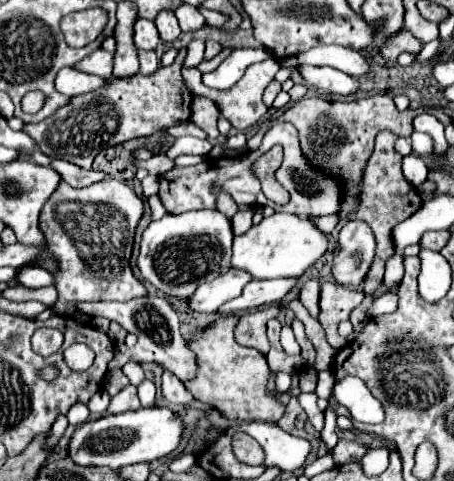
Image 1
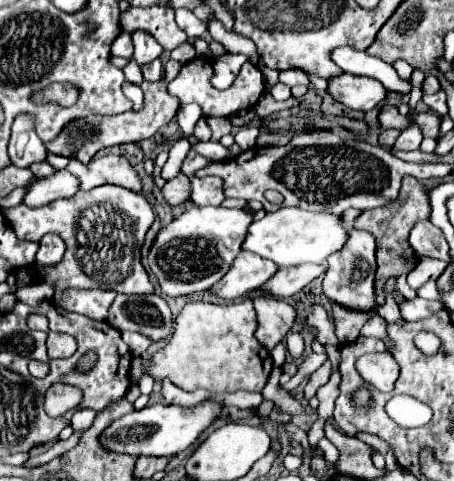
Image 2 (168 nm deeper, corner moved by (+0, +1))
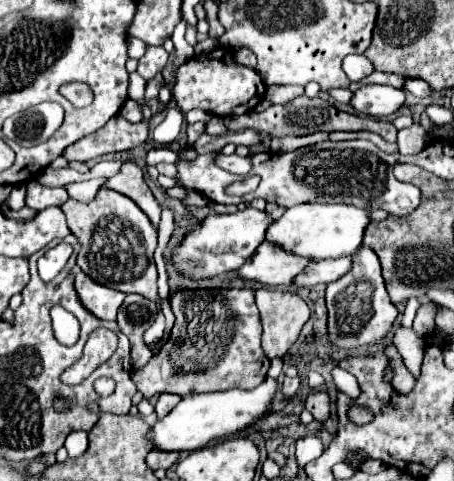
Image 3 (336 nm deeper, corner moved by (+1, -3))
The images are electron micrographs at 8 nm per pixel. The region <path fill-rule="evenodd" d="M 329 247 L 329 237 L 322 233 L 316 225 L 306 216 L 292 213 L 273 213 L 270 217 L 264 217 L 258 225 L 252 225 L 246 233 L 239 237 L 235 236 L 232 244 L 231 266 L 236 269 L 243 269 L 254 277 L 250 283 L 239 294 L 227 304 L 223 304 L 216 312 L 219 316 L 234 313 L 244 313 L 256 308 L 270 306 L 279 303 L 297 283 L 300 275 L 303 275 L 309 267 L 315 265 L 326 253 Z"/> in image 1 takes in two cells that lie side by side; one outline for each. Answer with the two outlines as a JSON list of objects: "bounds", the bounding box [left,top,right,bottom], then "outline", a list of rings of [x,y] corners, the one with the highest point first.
[{"bounds":[231,213,329,280],"outline":[[[273,213],[258,225],[252,225],[246,233],[234,237],[231,266],[260,280],[298,278],[323,257],[327,247],[329,237],[310,218],[292,213]]]},{"bounds":[216,278,297,316],"outline":[[[253,278],[239,294],[216,312],[219,316],[244,313],[279,303],[297,283],[296,278],[260,280]]]}]

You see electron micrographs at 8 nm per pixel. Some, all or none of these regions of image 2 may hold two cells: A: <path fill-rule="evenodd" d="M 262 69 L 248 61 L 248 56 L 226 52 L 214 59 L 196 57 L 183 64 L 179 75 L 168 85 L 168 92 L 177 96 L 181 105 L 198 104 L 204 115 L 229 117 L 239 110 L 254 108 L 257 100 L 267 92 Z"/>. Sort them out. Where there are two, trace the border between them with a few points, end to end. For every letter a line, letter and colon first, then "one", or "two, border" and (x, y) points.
A: two, border (212, 59), (213, 70), (209, 81), (219, 90), (226, 89), (242, 65), (248, 61)

